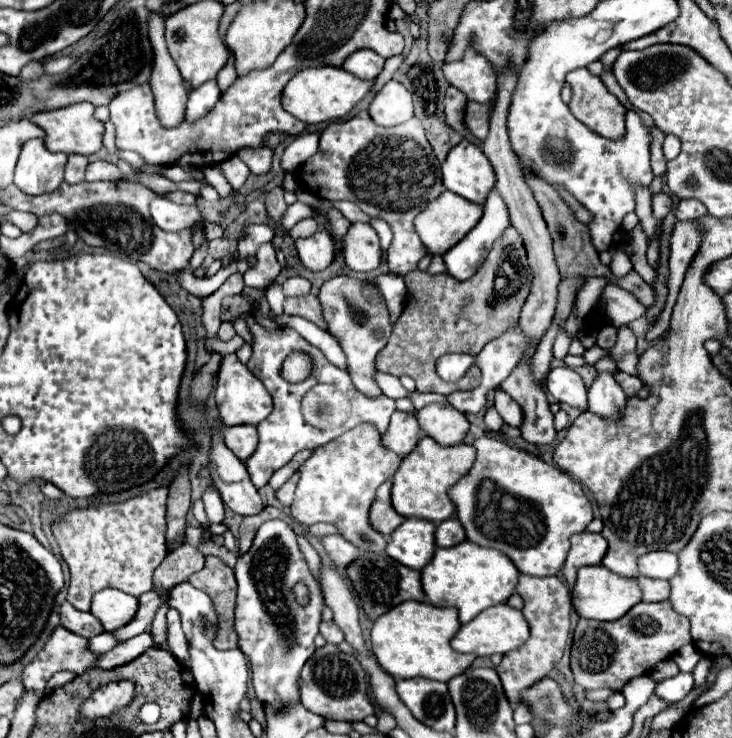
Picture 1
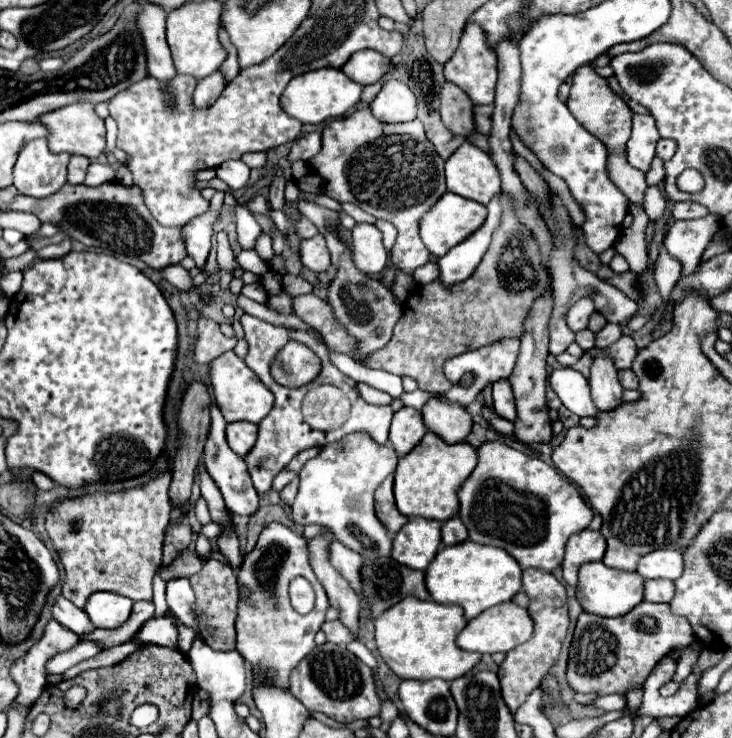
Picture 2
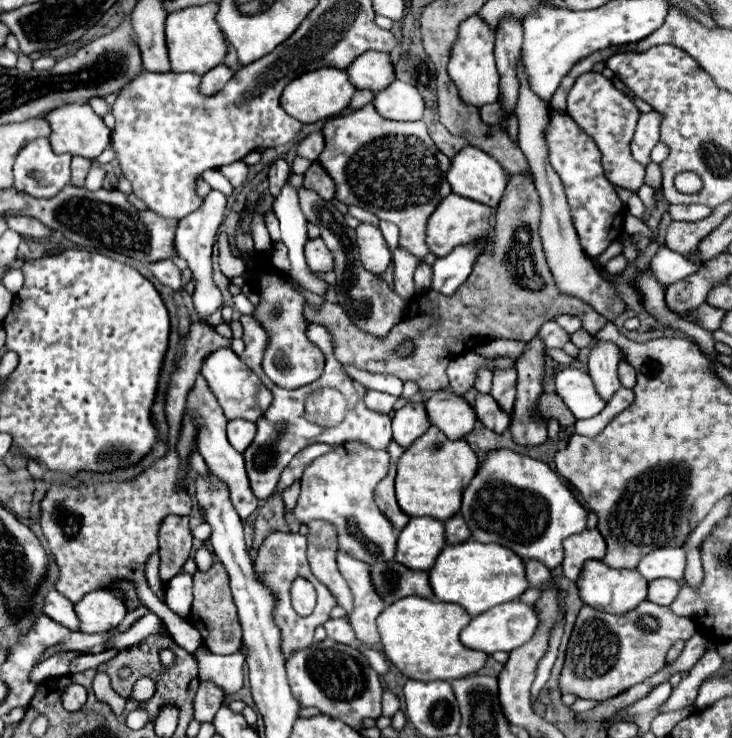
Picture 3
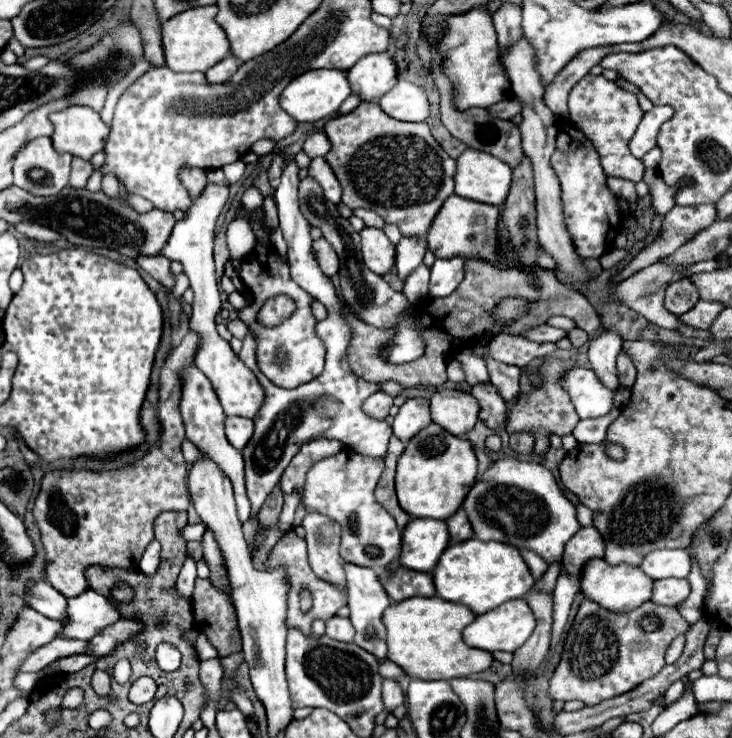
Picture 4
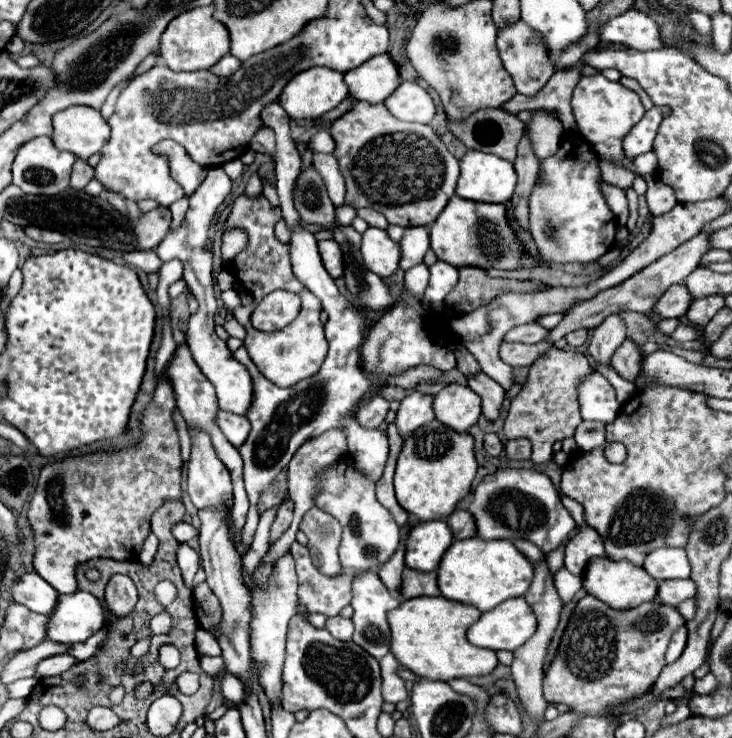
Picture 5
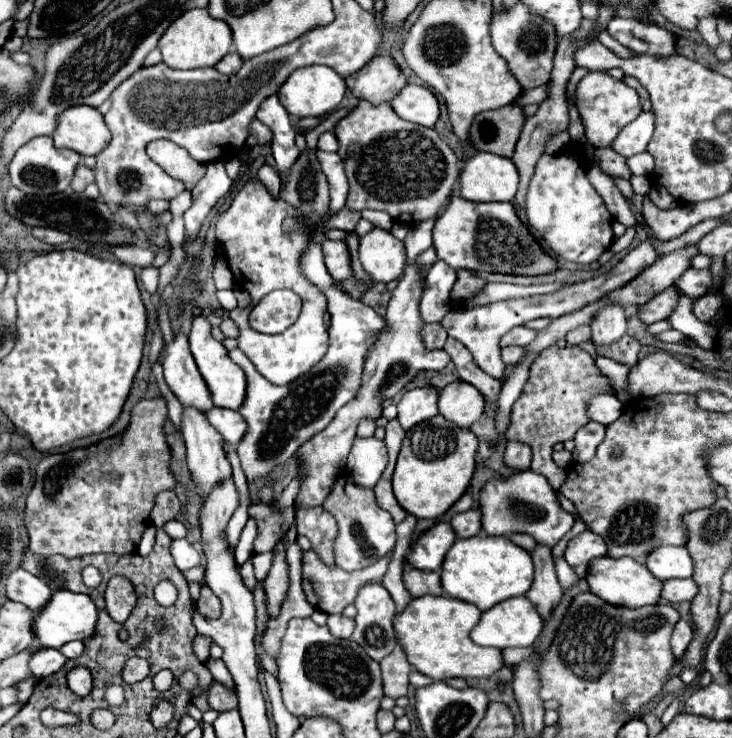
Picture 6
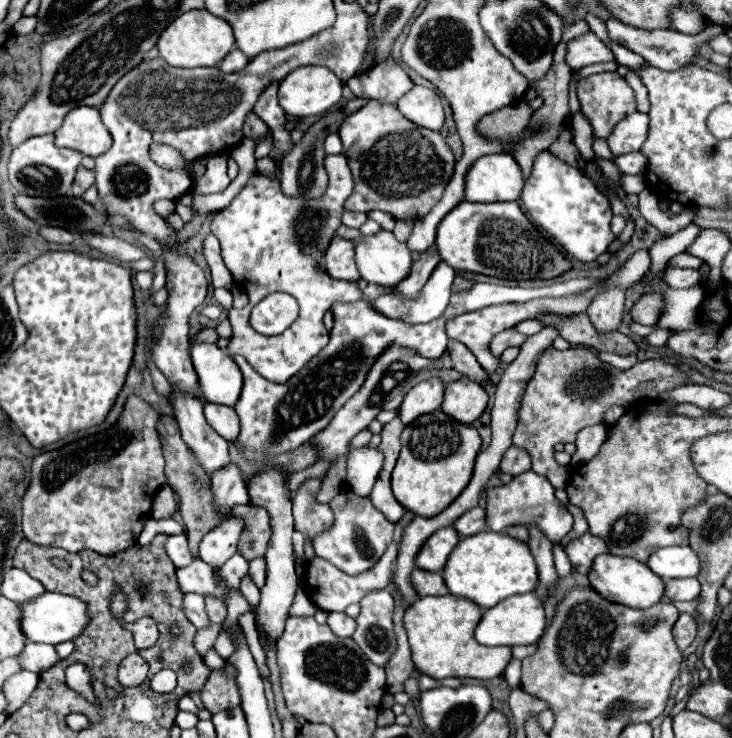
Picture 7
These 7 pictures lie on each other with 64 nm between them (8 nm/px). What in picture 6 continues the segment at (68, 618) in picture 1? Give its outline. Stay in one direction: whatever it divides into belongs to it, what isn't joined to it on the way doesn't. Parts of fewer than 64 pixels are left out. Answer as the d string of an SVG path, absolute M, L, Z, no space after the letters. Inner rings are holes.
M18 568L12 572L6 584L6 594L10 600L28 606L34 612L40 612L52 598L52 588L38 576Z

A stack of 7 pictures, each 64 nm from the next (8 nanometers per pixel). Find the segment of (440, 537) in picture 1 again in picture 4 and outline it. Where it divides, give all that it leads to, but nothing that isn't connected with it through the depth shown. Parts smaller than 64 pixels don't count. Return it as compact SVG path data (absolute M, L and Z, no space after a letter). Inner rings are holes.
M460 508L454 516L450 516L446 520L448 524L448 532L450 532L450 542L456 544L456 542L464 542L468 538L472 538L472 526L468 524L468 518L464 516L464 510Z

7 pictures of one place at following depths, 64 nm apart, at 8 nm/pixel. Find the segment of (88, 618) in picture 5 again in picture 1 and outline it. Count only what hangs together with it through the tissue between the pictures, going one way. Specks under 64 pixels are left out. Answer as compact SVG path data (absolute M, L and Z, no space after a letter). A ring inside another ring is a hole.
M106 588L92 598L92 614L102 622L106 630L118 630L126 626L138 612L138 598L126 592Z

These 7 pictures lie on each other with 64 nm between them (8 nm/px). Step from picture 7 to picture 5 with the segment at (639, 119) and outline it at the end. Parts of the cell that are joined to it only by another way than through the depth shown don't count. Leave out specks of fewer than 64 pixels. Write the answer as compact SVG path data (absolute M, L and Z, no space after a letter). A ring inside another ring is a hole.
M648 110L644 114L644 118L634 128L634 146L632 146L632 132L624 138L624 150L628 152L628 156L636 158L636 156L652 150L658 126L668 114L670 114L670 110Z

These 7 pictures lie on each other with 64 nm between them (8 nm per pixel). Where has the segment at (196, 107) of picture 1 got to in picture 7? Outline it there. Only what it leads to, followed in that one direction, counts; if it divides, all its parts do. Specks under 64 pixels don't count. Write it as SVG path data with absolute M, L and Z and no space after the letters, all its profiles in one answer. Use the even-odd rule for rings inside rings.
M234 48L234 50L230 50L228 56L222 60L220 70L226 72L226 74L232 74L232 72L240 72L240 68L244 68L244 64L248 64L248 56L244 56L238 48Z

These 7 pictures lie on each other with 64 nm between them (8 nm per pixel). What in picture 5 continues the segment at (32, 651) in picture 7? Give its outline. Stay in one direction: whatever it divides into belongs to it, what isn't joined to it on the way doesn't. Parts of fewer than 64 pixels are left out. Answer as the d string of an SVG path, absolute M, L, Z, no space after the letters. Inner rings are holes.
M60 654L60 656L52 656L52 658L46 658L38 664L36 668L36 678L44 678L44 676L56 676L56 674L62 674L66 670L70 670L72 666L76 666L78 660L70 654Z

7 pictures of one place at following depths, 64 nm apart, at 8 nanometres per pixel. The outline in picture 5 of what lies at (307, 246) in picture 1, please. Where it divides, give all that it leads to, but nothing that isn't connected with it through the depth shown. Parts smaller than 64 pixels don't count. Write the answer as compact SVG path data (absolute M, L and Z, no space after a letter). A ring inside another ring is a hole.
M334 240L318 242L318 250L320 250L326 272L332 278L340 278L342 276L342 256L340 256L340 248L336 248Z

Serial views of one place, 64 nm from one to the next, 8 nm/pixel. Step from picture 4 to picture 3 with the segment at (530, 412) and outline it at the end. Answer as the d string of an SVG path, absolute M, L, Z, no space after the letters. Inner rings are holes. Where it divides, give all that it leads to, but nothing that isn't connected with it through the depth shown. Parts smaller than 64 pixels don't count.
M542 394L538 402L538 414L544 418L556 418L560 424L572 424L574 416L572 412L564 406L564 402L556 394Z

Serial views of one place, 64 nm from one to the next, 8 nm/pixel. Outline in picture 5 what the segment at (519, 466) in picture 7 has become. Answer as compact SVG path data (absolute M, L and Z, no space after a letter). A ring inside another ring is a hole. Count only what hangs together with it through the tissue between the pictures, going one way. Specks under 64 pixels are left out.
M516 438L506 442L506 454L512 460L528 460L532 454L532 444L526 438Z

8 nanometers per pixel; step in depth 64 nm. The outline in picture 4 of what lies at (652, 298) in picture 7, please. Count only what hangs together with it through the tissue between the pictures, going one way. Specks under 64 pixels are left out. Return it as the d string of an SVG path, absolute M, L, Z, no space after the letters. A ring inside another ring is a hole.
M680 278L676 282L672 282L666 288L666 300L664 306L674 312L676 316L682 316L684 312L688 312L690 308L696 306L696 302L700 300L700 292L696 288L696 284L690 278Z

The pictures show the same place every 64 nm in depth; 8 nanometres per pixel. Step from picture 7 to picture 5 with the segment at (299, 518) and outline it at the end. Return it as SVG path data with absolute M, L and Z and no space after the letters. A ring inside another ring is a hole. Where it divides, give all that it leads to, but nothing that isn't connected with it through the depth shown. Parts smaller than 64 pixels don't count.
M310 508L300 522L300 530L308 536L308 550L314 566L324 576L344 574L344 568L338 560L338 546L342 534L340 522L334 516L320 512L318 508Z

